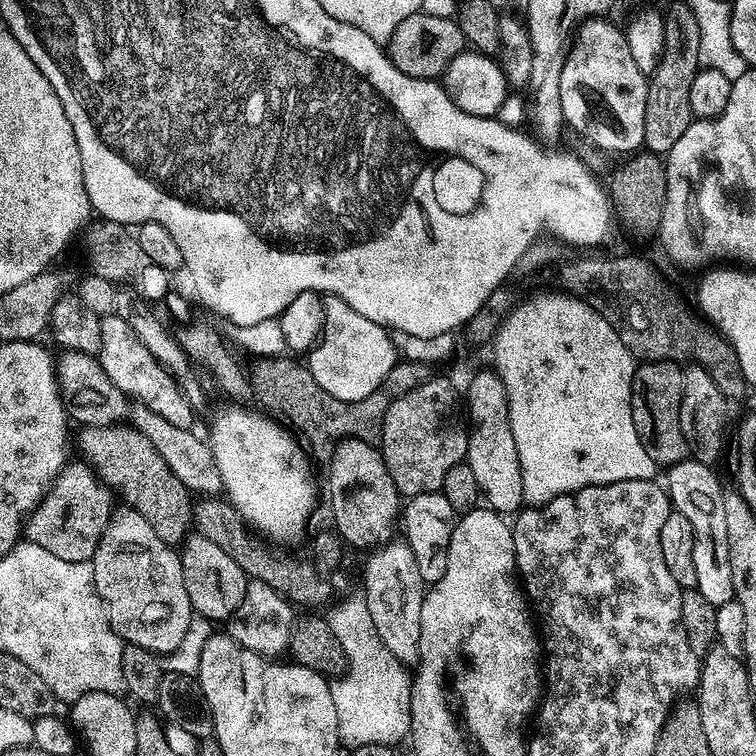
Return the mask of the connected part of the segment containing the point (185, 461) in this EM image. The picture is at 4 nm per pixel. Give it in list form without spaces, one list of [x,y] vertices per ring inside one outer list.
[[[135,405],[131,409],[131,427],[138,429],[154,446],[156,452],[166,462],[167,468],[190,493],[204,498],[217,497],[223,491],[221,472],[217,468],[211,445],[196,436],[193,429],[176,427],[154,413],[144,405]]]

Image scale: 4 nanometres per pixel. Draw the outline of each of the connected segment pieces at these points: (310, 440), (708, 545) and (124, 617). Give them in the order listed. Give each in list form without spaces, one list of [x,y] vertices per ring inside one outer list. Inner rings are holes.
[[[264,358],[259,364],[260,373],[254,376],[255,399],[259,402],[261,400],[273,417],[281,421],[289,420],[292,423],[291,431],[306,445],[311,459],[321,462],[331,460],[336,445],[341,440],[356,438],[375,445],[382,434],[386,410],[390,410],[392,402],[434,376],[425,361],[401,359],[390,370],[386,386],[374,390],[370,398],[362,398],[358,402],[342,402],[326,394],[326,390],[322,390],[322,386],[314,382],[307,367],[300,365],[299,368],[298,365],[291,364],[288,358]]]
[[[686,459],[667,469],[666,491],[672,507],[681,512],[694,530],[694,578],[695,591],[713,609],[734,599],[734,577],[730,574],[730,550],[726,538],[726,510],[720,496],[720,480],[707,464]]]
[[[127,506],[113,511],[90,561],[94,586],[108,625],[125,645],[167,654],[178,650],[194,618],[186,582],[182,582],[180,552],[154,534],[154,526]]]

